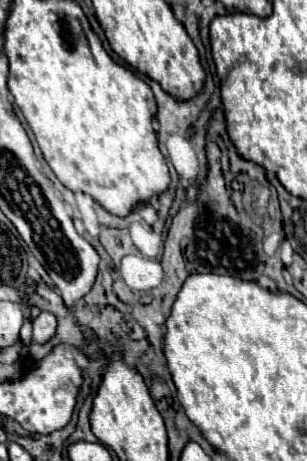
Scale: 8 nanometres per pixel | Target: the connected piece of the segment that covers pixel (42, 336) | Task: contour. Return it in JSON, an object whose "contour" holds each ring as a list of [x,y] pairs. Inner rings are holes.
{"contour":[[[43,311],[33,321],[33,339],[37,343],[45,343],[55,335],[57,318],[50,312]]]}

